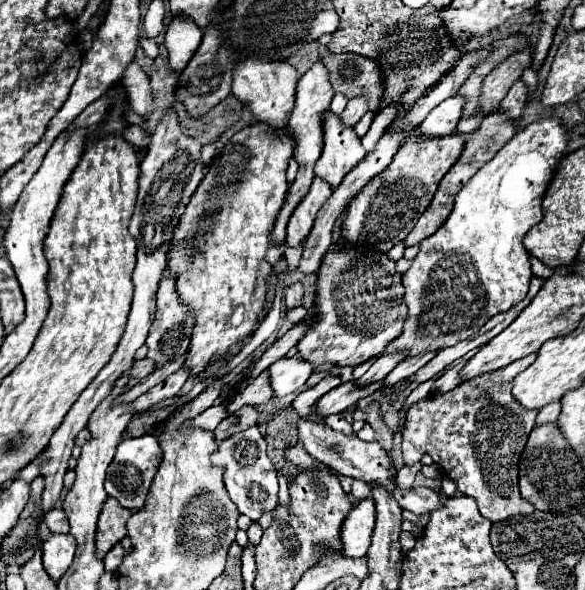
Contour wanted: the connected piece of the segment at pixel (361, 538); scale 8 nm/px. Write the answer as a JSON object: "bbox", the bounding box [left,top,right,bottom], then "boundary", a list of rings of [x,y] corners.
{"bbox":[343,497,375,557],"boundary":[[[369,497],[359,501],[355,509],[347,515],[343,523],[343,555],[345,557],[365,557],[371,545],[371,535],[375,529],[375,501]]]}

